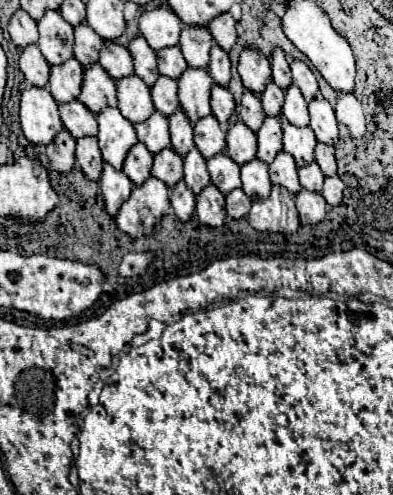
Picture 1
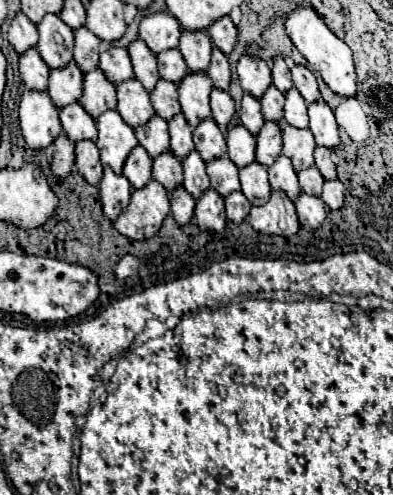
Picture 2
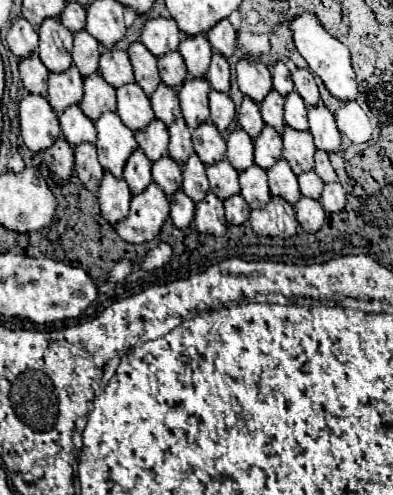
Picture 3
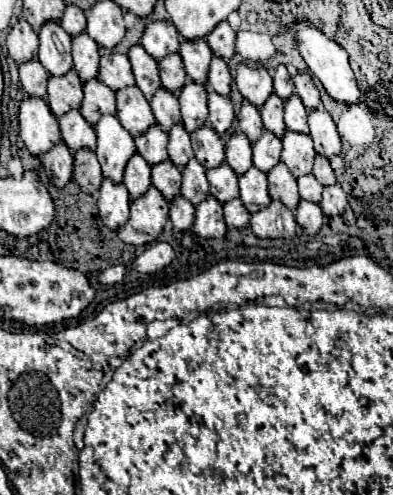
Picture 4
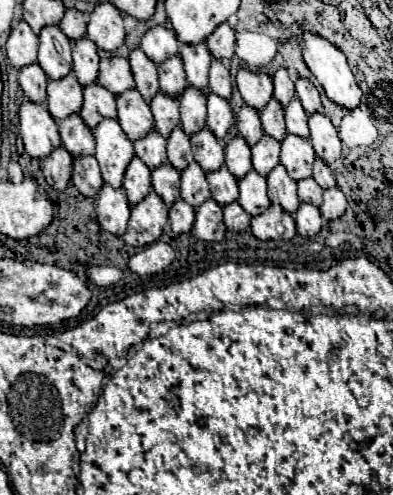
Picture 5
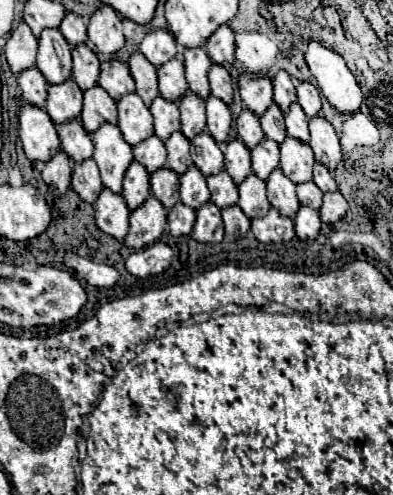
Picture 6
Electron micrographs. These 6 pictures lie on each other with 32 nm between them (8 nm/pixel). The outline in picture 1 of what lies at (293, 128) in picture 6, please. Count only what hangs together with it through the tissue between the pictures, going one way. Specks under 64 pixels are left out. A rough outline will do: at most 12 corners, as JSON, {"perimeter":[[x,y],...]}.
{"perimeter":[[292,84],[286,92],[284,116],[294,126],[308,126],[302,92]]}

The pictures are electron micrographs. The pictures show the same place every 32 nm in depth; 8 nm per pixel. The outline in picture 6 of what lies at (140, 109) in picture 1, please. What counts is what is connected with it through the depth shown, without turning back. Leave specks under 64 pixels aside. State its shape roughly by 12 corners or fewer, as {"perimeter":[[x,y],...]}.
{"perimeter":[[138,94],[118,100],[118,128],[132,146],[154,134]]}

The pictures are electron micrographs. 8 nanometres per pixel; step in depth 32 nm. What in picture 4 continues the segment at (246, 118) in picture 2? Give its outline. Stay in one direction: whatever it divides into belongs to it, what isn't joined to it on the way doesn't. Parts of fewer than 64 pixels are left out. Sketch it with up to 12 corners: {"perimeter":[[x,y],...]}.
{"perimeter":[[250,102],[238,112],[238,128],[252,144],[262,136],[260,112]]}

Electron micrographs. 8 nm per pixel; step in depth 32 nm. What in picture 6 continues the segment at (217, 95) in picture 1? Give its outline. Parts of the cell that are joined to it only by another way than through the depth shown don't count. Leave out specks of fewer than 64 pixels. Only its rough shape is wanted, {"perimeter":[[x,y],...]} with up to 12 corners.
{"perimeter":[[206,100],[208,134],[218,144],[232,128],[230,108],[222,100]]}

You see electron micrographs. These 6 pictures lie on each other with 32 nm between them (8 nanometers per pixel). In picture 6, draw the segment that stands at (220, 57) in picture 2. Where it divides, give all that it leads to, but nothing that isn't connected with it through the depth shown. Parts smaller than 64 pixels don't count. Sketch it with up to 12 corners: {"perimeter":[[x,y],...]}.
{"perimeter":[[220,64],[210,70],[212,96],[232,104],[232,78]]}

